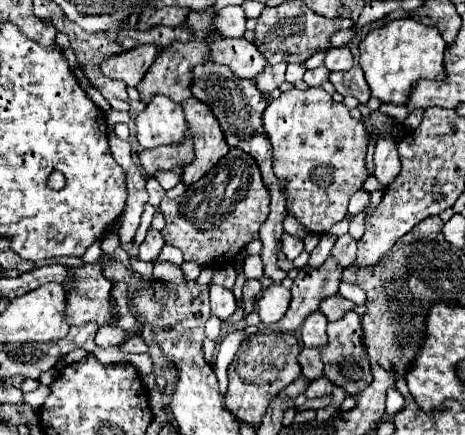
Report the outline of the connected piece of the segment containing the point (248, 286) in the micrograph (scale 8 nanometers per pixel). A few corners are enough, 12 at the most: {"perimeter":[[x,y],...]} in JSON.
{"perimeter":[[249,279],[243,285],[245,313],[253,309],[255,295],[261,289],[259,279]]}

